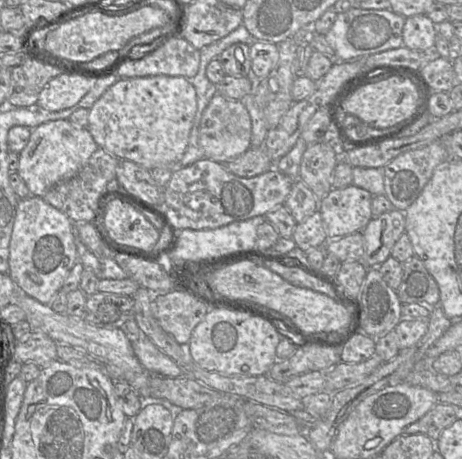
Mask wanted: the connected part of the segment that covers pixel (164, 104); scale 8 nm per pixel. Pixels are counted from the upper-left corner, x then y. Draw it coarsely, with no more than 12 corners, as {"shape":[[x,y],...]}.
{"shape":[[182,76],[120,78],[89,109],[98,147],[178,167],[197,95]]}

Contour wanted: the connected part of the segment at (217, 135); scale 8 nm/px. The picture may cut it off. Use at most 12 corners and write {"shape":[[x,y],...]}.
{"shape":[[217,93],[204,109],[204,158],[228,163],[251,147],[242,100]]}

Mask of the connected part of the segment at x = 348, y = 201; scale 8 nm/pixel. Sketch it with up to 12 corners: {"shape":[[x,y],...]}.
{"shape":[[351,184],[318,201],[327,240],[362,232],[372,197]]}

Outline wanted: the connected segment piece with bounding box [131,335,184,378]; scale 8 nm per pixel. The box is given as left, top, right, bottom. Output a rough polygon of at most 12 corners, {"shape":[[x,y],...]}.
{"shape":[[146,335],[131,343],[146,370],[170,378],[184,376],[181,367]]}

